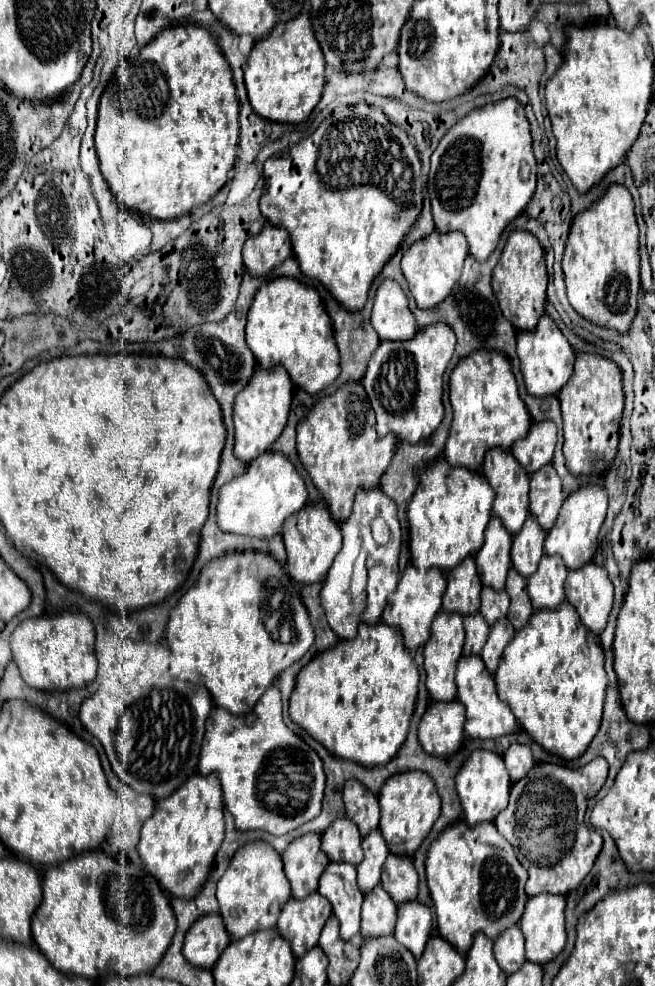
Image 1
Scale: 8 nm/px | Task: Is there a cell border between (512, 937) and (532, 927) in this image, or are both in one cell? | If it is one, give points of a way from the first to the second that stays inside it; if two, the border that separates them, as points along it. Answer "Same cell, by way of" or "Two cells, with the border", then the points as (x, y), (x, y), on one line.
Two cells, with the border (518, 924), (521, 927), (521, 930), (523, 931), (526, 940), (526, 961)

